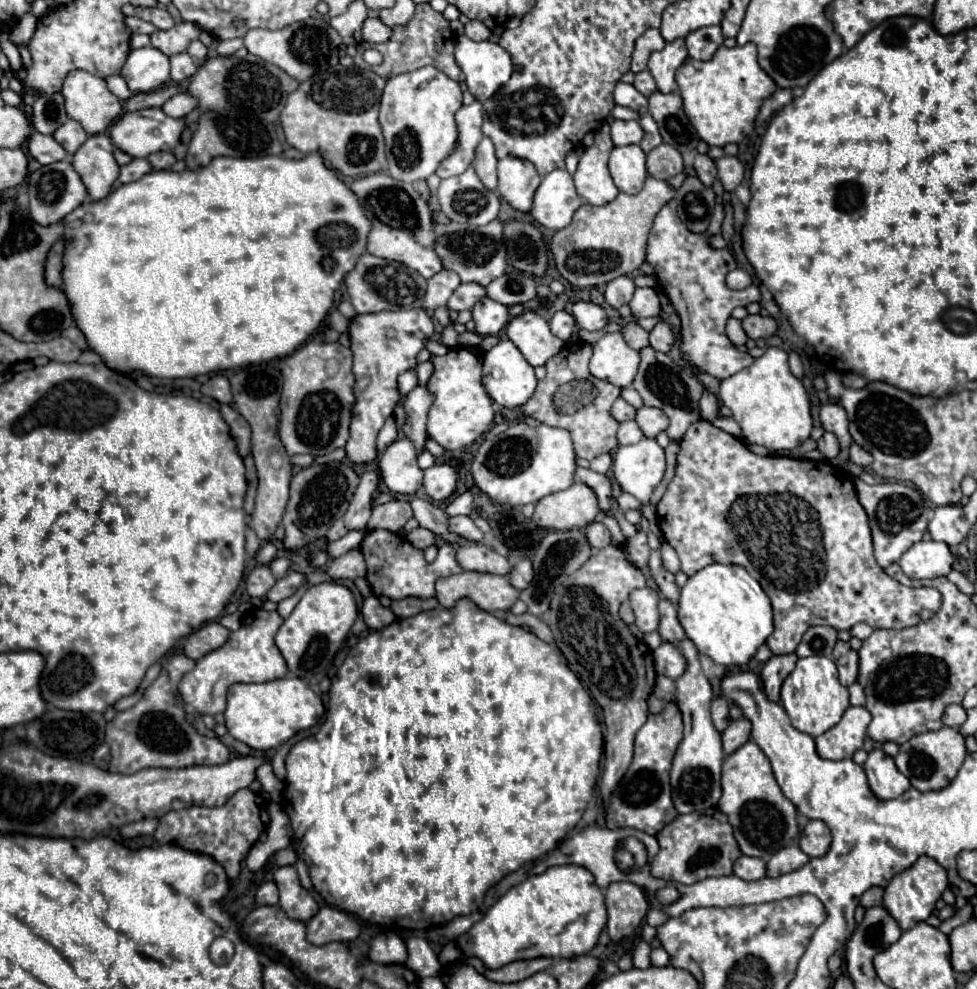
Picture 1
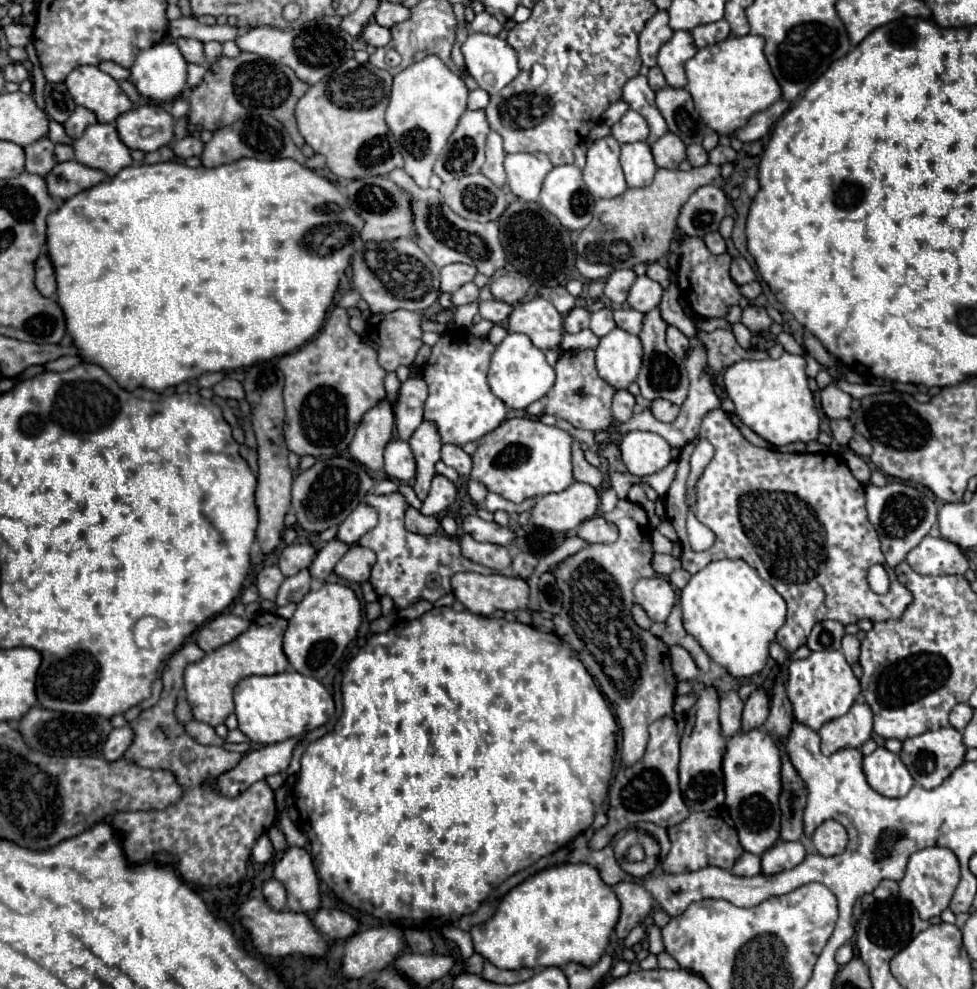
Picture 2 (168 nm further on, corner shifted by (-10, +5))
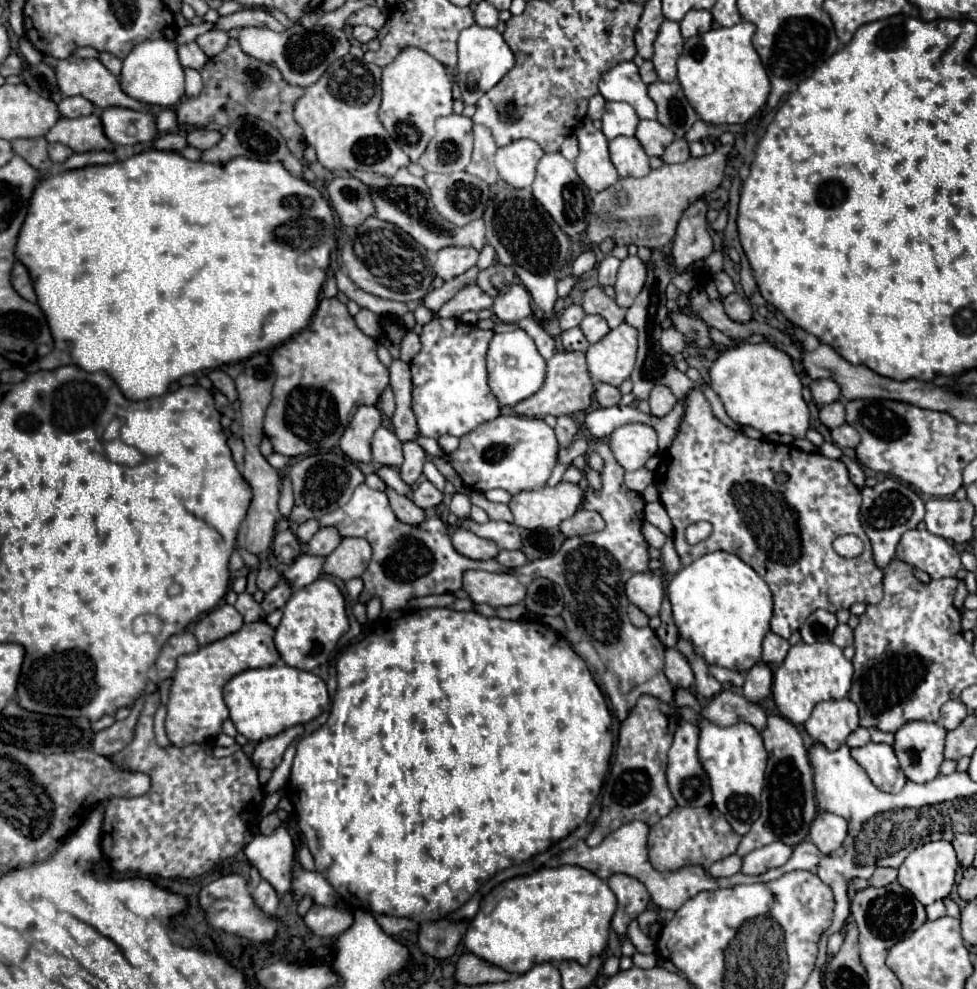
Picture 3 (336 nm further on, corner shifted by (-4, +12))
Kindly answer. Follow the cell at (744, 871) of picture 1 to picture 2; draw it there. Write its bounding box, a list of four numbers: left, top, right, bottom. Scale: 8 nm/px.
[732,852,762,876]

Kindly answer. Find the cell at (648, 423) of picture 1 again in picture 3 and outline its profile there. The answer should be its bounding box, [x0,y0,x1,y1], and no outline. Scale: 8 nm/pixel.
[650,385,676,415]

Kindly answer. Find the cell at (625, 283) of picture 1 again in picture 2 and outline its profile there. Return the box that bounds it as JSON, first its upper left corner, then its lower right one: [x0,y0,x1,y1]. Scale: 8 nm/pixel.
[604,270,636,304]

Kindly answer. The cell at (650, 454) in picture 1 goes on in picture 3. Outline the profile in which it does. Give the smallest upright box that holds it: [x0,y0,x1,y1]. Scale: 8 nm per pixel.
[608,423,658,471]

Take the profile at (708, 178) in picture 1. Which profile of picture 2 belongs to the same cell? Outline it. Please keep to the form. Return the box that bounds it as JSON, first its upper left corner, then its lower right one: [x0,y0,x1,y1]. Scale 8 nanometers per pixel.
[686,144,708,166]

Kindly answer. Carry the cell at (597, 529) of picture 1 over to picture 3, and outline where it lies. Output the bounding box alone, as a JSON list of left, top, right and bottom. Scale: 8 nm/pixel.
[560,509,606,537]

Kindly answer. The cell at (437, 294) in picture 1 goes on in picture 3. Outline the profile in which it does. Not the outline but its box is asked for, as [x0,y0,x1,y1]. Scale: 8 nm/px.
[434,247,478,281]

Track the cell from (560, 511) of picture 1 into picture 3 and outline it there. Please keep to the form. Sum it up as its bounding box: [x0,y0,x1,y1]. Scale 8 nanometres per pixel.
[508,483,584,529]

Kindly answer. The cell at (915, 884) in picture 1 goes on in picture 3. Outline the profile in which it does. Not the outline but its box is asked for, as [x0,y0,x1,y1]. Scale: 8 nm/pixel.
[898,841,958,905]

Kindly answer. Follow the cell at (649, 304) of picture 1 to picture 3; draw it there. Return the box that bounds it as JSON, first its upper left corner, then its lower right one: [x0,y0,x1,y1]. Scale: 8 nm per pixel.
[616,257,646,307]

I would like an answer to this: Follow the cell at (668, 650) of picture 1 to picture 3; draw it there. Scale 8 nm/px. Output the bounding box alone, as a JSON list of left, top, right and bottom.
[664,647,694,687]

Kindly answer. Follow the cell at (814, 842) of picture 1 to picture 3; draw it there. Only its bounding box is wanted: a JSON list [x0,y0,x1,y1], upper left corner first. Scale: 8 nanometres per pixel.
[808,811,846,853]

